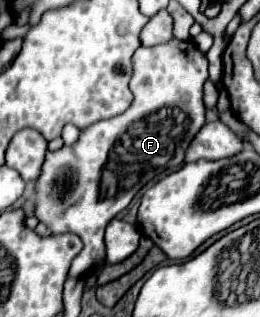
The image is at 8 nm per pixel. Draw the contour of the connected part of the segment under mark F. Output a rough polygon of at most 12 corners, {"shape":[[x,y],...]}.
{"shape":[[132,55],[132,105],[48,151],[34,215],[106,257],[104,229],[204,125],[208,59]]}

